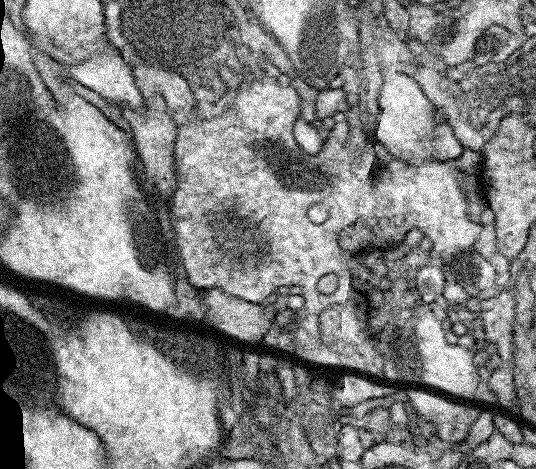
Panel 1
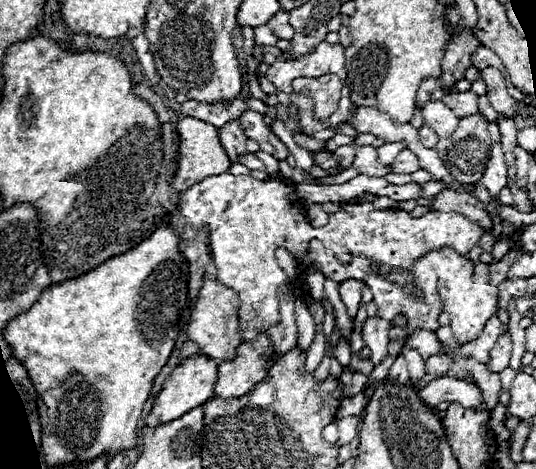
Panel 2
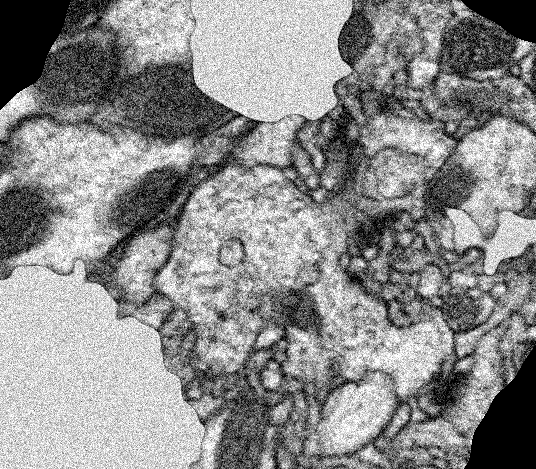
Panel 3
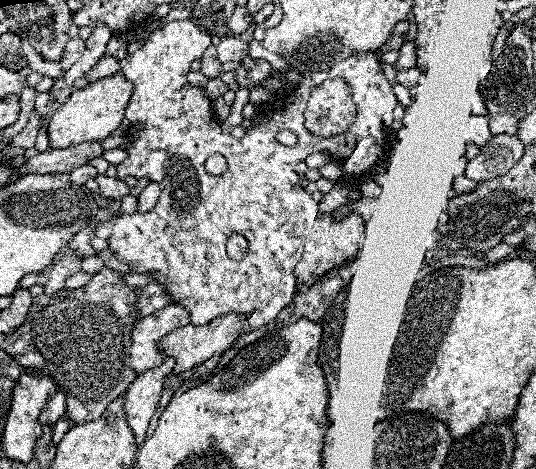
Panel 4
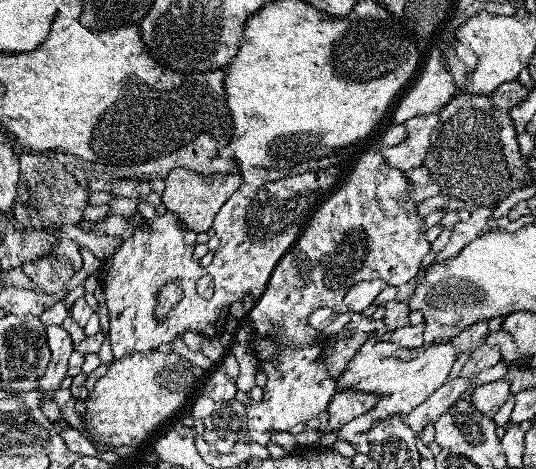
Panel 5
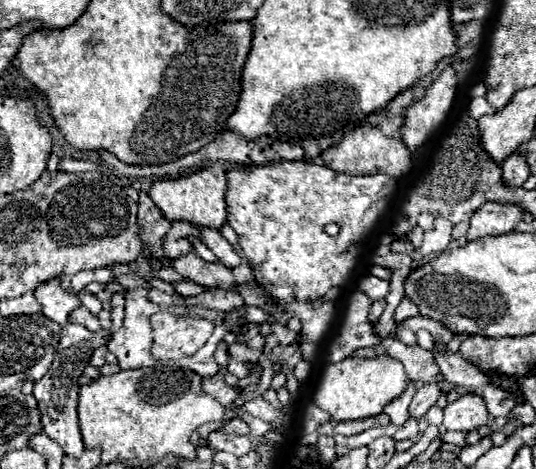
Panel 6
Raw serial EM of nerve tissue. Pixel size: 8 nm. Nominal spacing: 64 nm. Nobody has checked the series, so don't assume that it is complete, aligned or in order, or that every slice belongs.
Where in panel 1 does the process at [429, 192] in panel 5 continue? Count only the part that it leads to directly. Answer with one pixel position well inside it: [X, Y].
[205, 88]

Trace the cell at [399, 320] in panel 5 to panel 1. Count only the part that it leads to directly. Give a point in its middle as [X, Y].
[327, 106]

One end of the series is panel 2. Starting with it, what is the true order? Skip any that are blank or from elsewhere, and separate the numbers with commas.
2, 6, 3, 4, 1, 5

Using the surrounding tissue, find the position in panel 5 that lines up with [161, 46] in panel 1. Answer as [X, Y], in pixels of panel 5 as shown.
[446, 147]

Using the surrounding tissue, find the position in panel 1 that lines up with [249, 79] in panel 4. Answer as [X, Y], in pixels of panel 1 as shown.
[395, 294]

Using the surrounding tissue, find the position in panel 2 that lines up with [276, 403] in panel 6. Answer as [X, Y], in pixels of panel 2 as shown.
[406, 175]

